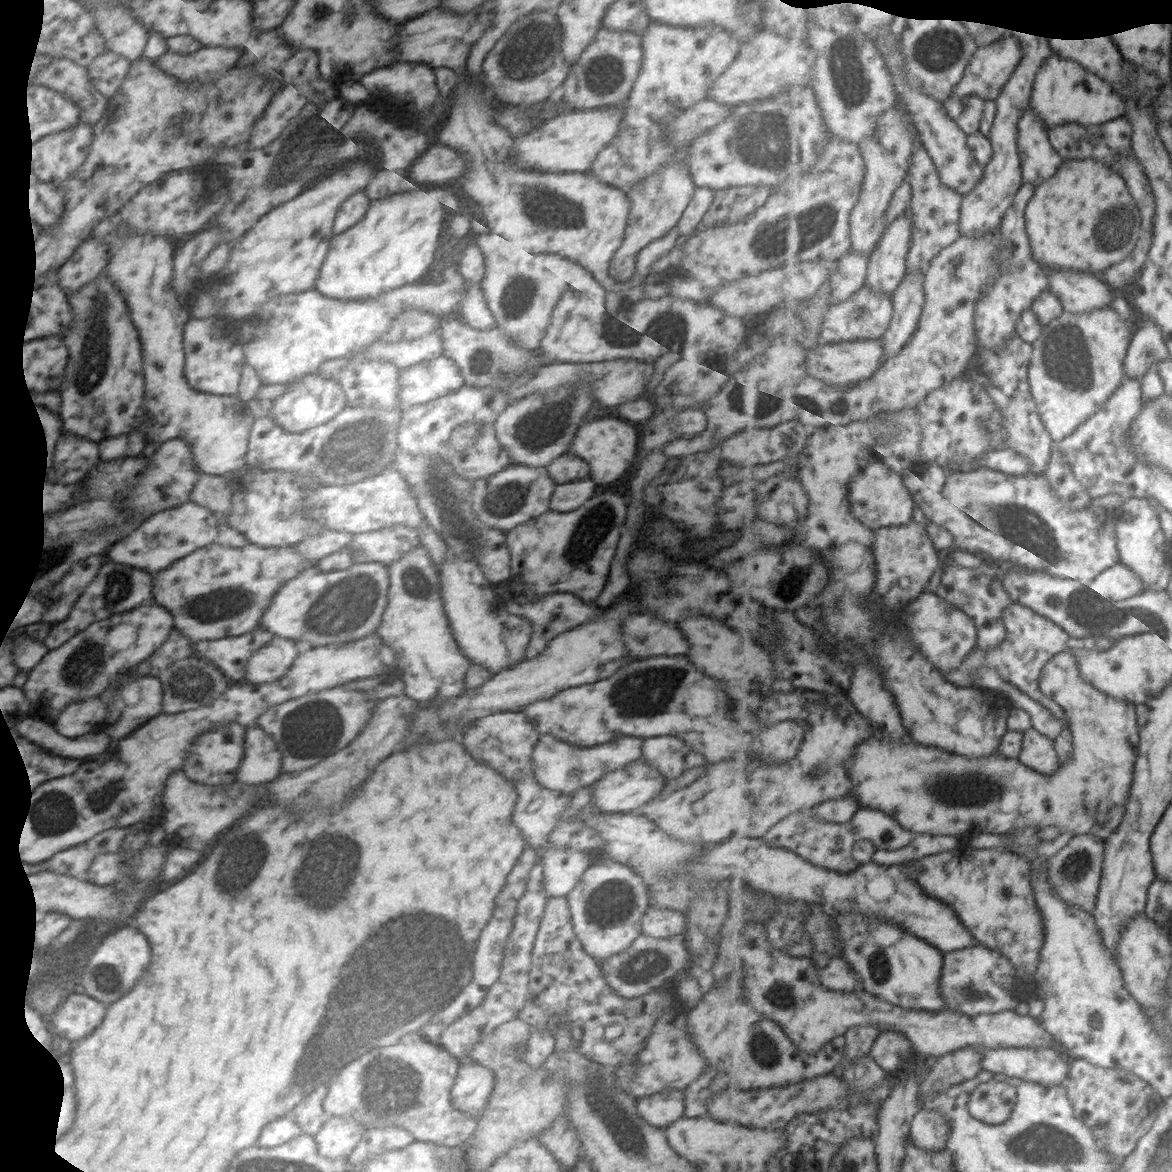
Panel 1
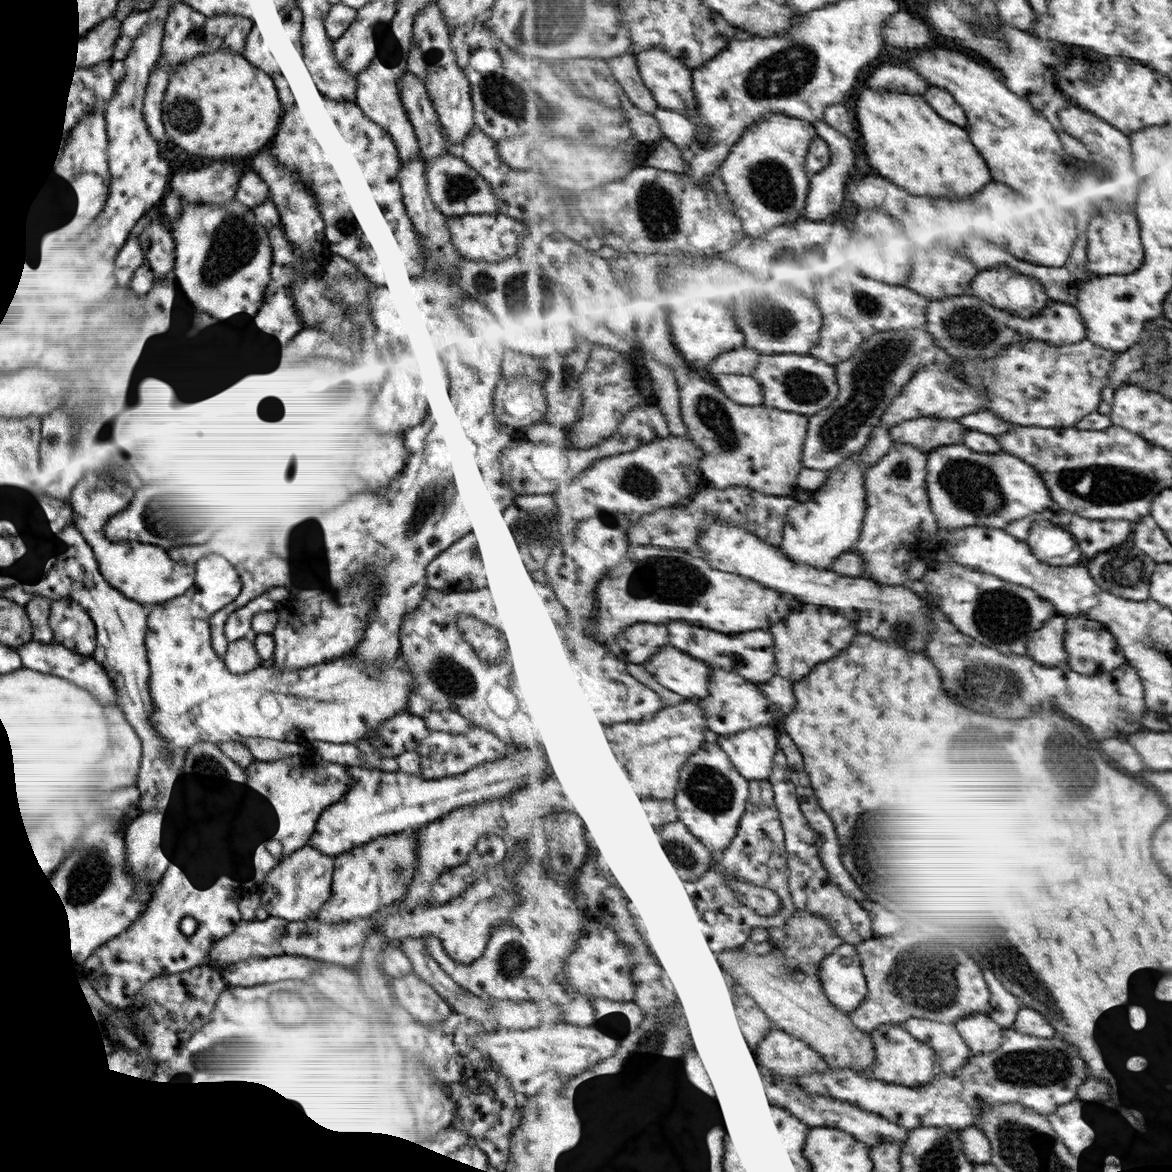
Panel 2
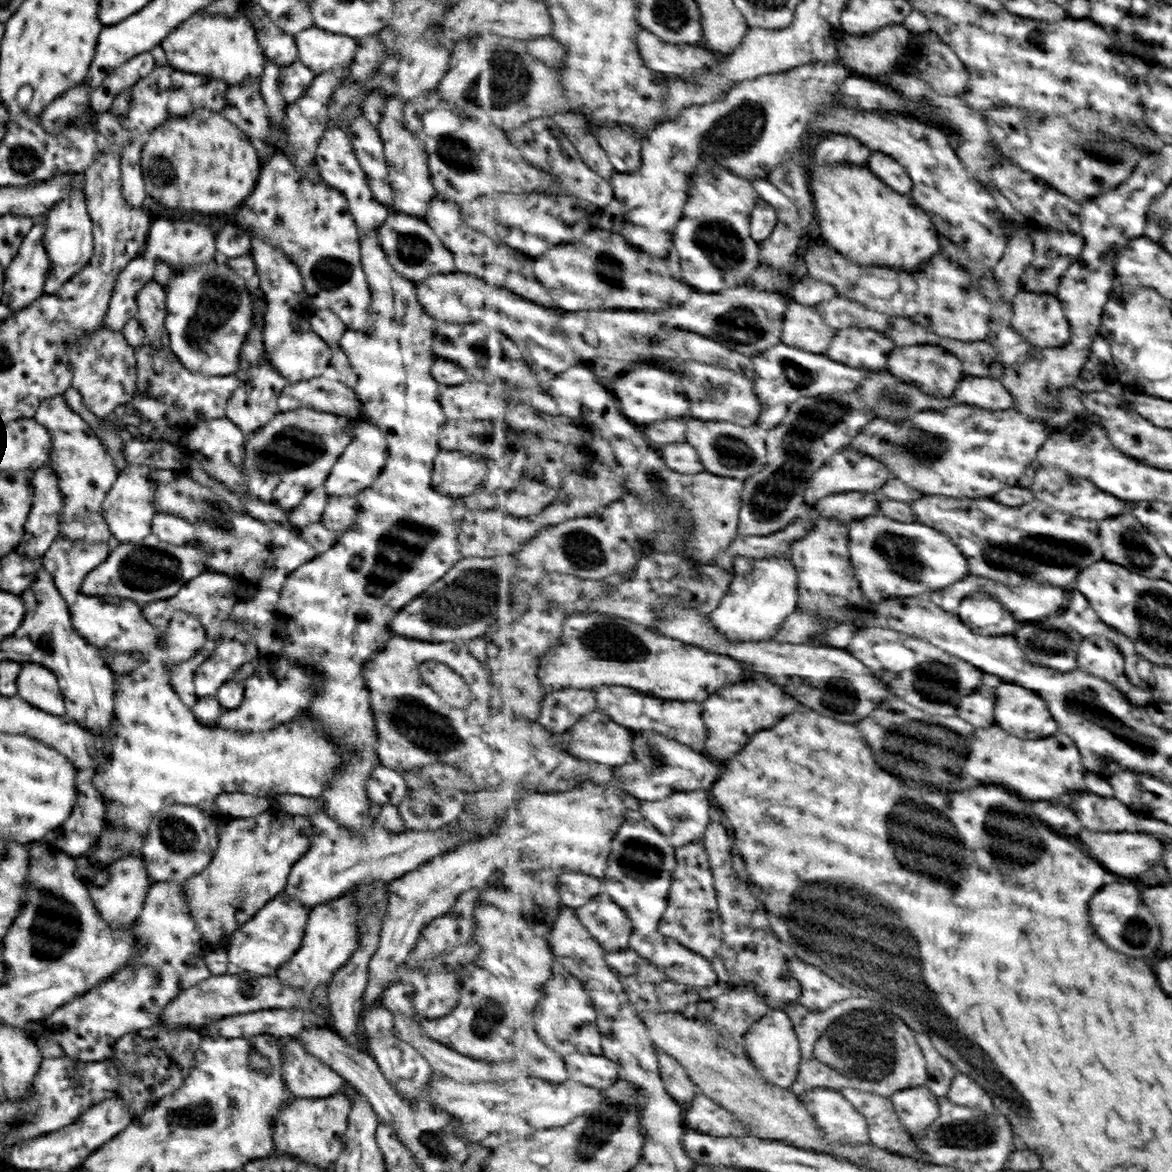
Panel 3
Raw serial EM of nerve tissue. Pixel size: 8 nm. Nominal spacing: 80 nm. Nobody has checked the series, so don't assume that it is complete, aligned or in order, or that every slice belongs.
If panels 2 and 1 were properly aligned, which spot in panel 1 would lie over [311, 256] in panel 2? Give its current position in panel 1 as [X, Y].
[988, 373]

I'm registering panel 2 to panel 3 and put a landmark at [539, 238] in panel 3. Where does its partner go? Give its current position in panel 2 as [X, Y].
[582, 176]

